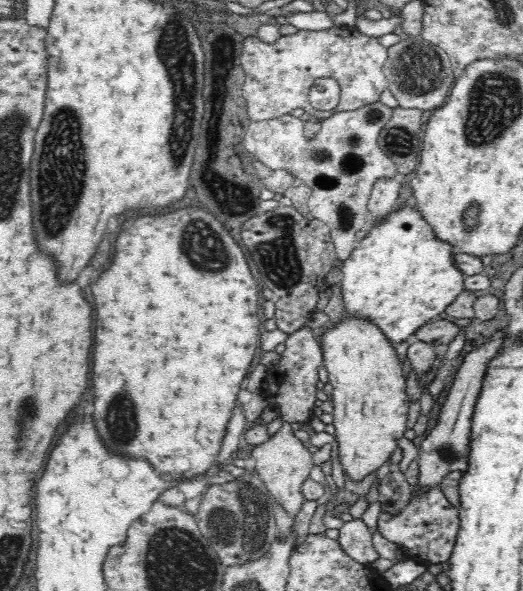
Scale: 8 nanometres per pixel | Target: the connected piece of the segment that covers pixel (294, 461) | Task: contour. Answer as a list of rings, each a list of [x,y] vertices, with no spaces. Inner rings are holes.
[[[284,421],[282,427],[269,437],[266,442],[254,446],[251,456],[256,460],[255,470],[264,481],[269,490],[269,494],[275,498],[275,501],[286,511],[294,520],[304,504],[305,496],[303,495],[302,483],[309,478],[310,470],[314,465],[312,453],[302,445],[302,442],[294,435],[294,430],[290,423]]]

